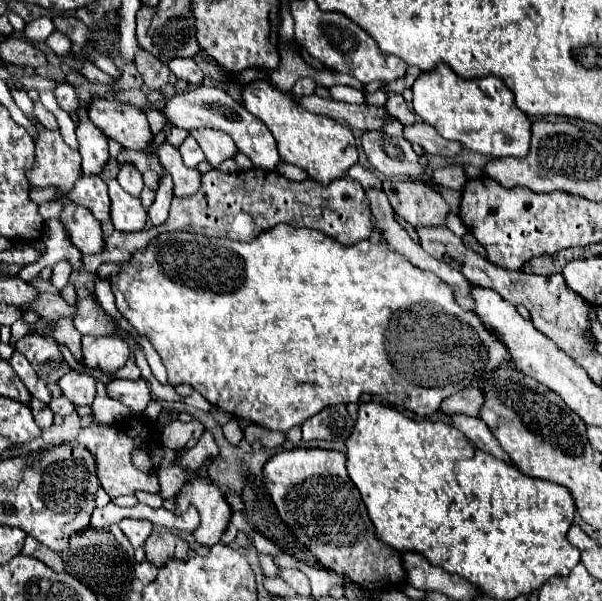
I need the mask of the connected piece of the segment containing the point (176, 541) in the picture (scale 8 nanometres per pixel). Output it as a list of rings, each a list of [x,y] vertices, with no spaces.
[[[152,532],[146,540],[146,558],[154,566],[162,568],[168,560],[188,560],[190,546],[172,532]]]

